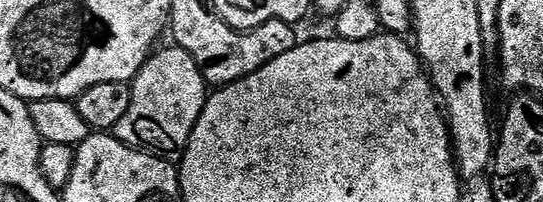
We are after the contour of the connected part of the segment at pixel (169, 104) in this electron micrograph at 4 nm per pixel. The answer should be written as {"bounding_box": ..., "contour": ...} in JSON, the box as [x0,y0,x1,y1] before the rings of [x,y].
{"bounding_box":[115,44,207,156],"contour":[[[169,44],[166,50],[158,49],[149,55],[143,68],[131,85],[131,108],[119,120],[115,137],[136,150],[152,152],[158,156],[180,155],[191,140],[191,132],[205,107],[207,83],[199,64],[182,46]]]}

